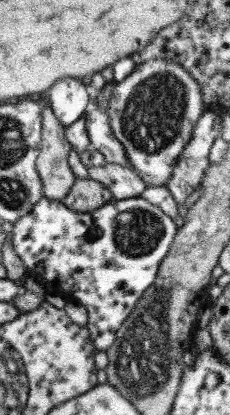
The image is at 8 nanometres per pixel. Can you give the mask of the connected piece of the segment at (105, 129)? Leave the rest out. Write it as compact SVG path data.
M91 99L84 115L91 149L102 155L104 163L117 163L127 167L127 159L124 158L121 143L112 134L105 110L99 108L97 102Z

